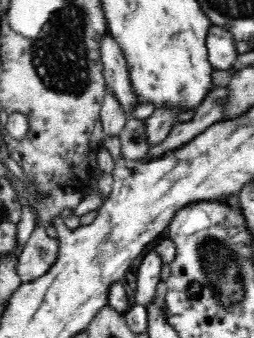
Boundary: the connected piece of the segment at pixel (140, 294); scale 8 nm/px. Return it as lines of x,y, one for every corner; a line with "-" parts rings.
157,249
144,254
139,262
136,281
136,303
147,305
156,294
157,284
160,282
159,273
163,260
157,254

